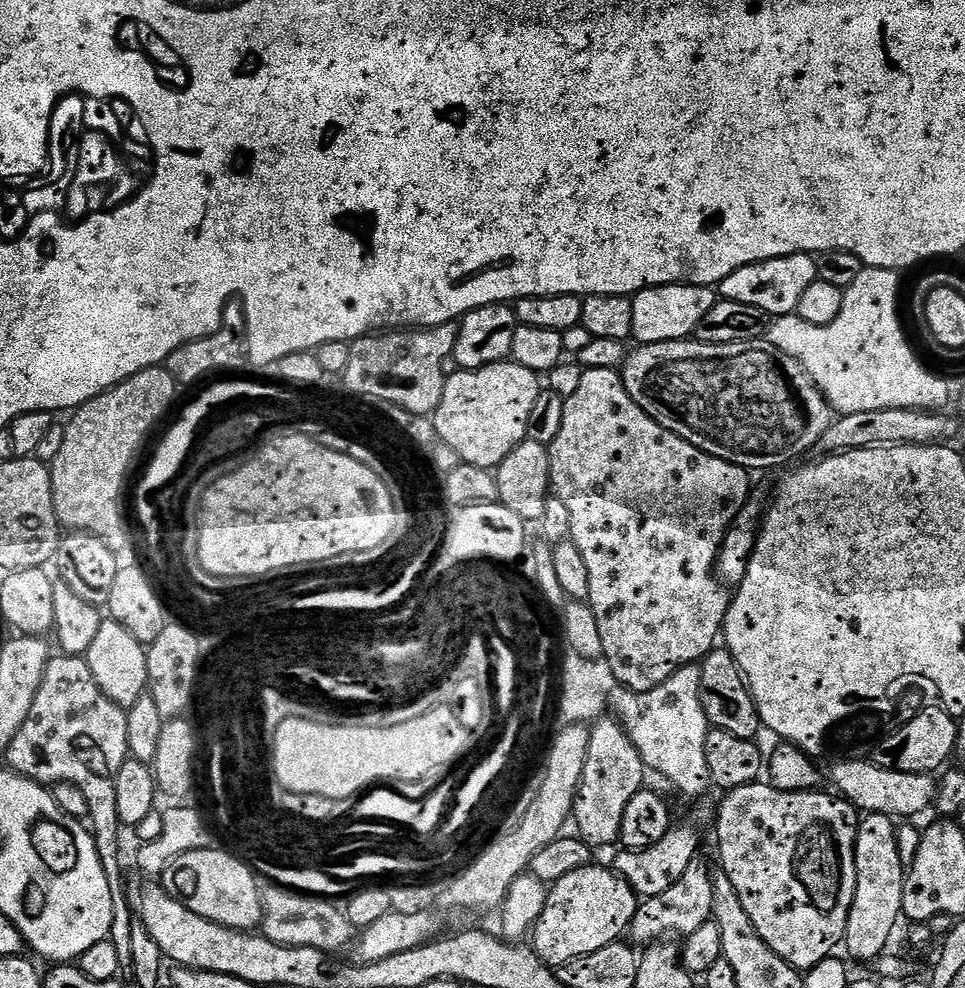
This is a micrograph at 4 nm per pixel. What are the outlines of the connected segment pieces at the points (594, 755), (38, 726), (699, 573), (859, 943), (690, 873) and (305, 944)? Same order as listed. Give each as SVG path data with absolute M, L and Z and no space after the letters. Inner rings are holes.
M616 718L606 719L597 719L591 725L585 769L582 770L576 801L572 807L572 815L578 818L580 839L596 850L606 847L607 844L615 845L619 841L626 806L630 806L630 798L634 798L634 794L645 787L646 775L644 760L628 737L627 730Z
M56 654L49 659L46 670L44 671L44 680L40 683L38 694L34 698L34 706L30 706L30 714L26 718L26 722L22 724L22 730L18 730L18 734L10 742L8 747L8 755L6 757L7 767L11 771L16 772L20 776L25 776L31 780L35 780L38 784L45 786L55 786L57 784L76 784L78 790L82 790L82 794L86 794L86 802L90 802L90 828L96 838L96 847L101 850L107 848L116 848L120 844L120 832L122 833L122 825L118 818L118 802L114 791L114 778L118 774L118 770L122 770L122 766L129 760L128 743L126 742L126 718L127 711L119 708L110 698L106 698L106 694L102 694L102 690L98 686L98 682L94 682L94 674L90 670L87 659L79 656L66 656Z
M614 368L584 369L578 391L564 401L562 430L558 430L558 438L554 438L554 442L548 445L548 457L552 475L551 491L555 499L561 500L566 506L567 513L570 514L571 540L574 546L578 546L578 551L586 562L586 570L590 574L590 594L586 603L598 622L598 634L602 634L604 651L602 660L609 664L617 685L637 693L646 692L666 682L680 668L703 661L704 657L717 647L722 636L724 619L728 613L730 592L720 583L715 573L716 556L720 553L724 535L728 533L728 528L753 491L754 485L748 481L749 469L739 468L722 458L714 458L709 452L698 450L690 442L678 438L678 434L658 426L658 422L654 422L654 418L650 418L650 414L646 414L646 410L642 410L642 406L638 406L634 398L630 398L624 385L623 375Z
M877 812L865 815L856 827L856 889L842 941L843 947L848 947L849 954L856 960L873 962L887 953L892 931L895 930L896 923L902 920L906 871L899 858L897 827L897 821L893 817Z
M697 858L686 866L686 874L670 886L660 896L649 896L637 907L632 926L630 940L633 945L651 946L672 935L686 938L698 930L707 920L712 919L712 907L714 906L714 886L712 885L713 869L708 869L708 864L703 858Z
M265 887L262 892L264 902L263 935L282 946L295 948L317 948L329 954L336 954L339 948L347 949L353 943L358 929L348 921L347 911L335 908L324 900L315 900L312 894L297 894L283 887Z

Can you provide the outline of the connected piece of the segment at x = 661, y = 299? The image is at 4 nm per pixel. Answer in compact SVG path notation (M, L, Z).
M663 284L657 288L644 288L631 297L634 306L634 330L631 339L636 340L637 345L687 340L695 333L692 332L695 328L697 331L703 325L704 319L710 314L710 310L714 310L717 299L717 293L711 287L702 284Z

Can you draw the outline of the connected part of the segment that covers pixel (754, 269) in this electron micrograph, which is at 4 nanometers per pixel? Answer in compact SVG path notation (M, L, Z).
M809 253L783 256L773 260L763 260L757 264L747 264L725 280L720 281L718 292L730 302L742 302L746 306L758 306L758 310L766 310L768 315L790 316L795 313L798 302L802 302L802 294L817 280L816 262Z

